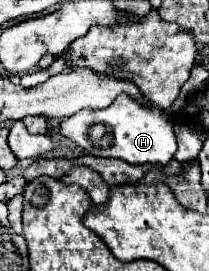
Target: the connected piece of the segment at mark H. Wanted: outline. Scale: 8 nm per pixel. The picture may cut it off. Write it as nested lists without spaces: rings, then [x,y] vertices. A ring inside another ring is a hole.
[[[127,94],[117,96],[117,100],[111,106],[107,106],[99,112],[83,110],[83,112],[77,112],[75,116],[69,116],[67,120],[61,120],[59,134],[69,138],[71,142],[75,142],[77,146],[81,146],[87,154],[101,156],[101,158],[119,158],[119,160],[125,160],[135,166],[137,164],[167,166],[173,160],[173,154],[177,150],[177,140],[173,134],[171,118],[155,106],[145,106],[137,100],[131,100],[131,96],[127,96]],[[95,124],[105,126],[105,138],[103,138],[101,146],[95,146],[89,140],[89,130]]]

